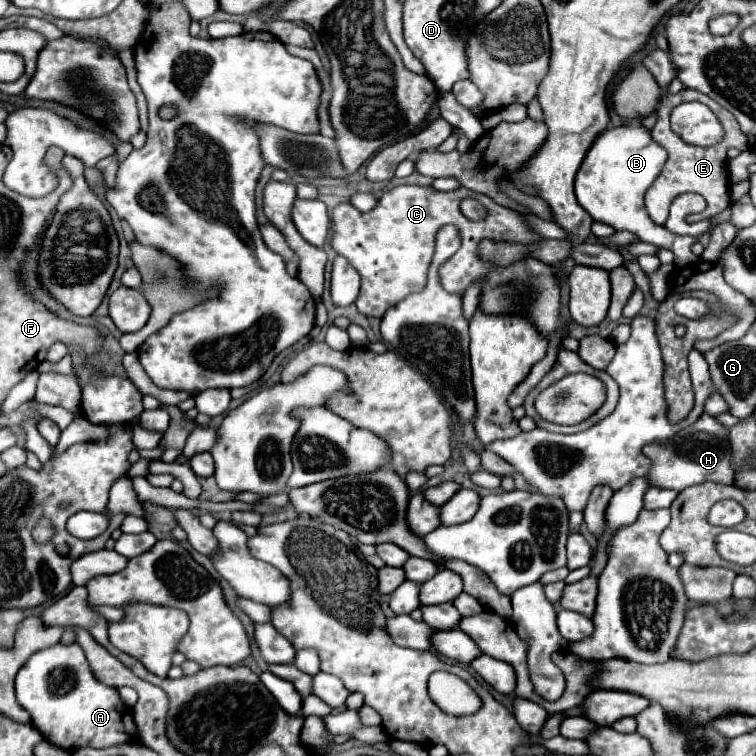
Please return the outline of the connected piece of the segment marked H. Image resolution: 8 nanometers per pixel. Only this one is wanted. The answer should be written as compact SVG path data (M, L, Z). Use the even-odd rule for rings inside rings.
M701 414L701 418L693 424L683 428L679 434L675 434L667 442L653 442L643 448L647 458L651 460L649 468L649 484L657 488L669 488L675 492L681 492L693 484L703 484L703 482L719 482L719 484L733 484L735 472L731 470L731 450L727 442L727 430L709 414Z

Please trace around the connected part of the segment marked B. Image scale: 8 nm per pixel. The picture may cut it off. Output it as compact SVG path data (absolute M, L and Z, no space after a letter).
M637 118L635 124L607 128L605 132L601 132L595 138L593 146L589 148L589 152L577 172L575 194L577 194L579 204L591 214L593 220L605 222L605 224L613 226L615 230L629 230L629 232L637 234L637 238L643 242L671 248L675 252L675 266L685 268L699 260L691 252L691 244L697 242L697 238L695 236L675 236L669 230L665 230L663 226L657 226L649 218L649 214L643 206L643 196L645 196L647 188L659 176L659 172L667 160L667 152L661 144L657 144L651 138L651 130L647 130L641 122L643 122L643 118Z

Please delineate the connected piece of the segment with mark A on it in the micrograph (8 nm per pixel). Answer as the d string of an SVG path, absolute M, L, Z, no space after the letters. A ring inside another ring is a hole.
M55 644L49 650L35 652L15 678L15 692L17 692L17 702L31 714L31 722L37 730L41 730L43 738L65 750L77 750L85 746L107 748L107 746L131 742L137 738L131 708L127 710L127 706L121 702L115 688L103 686L99 680L93 678L87 658L77 644L67 644L67 646Z

